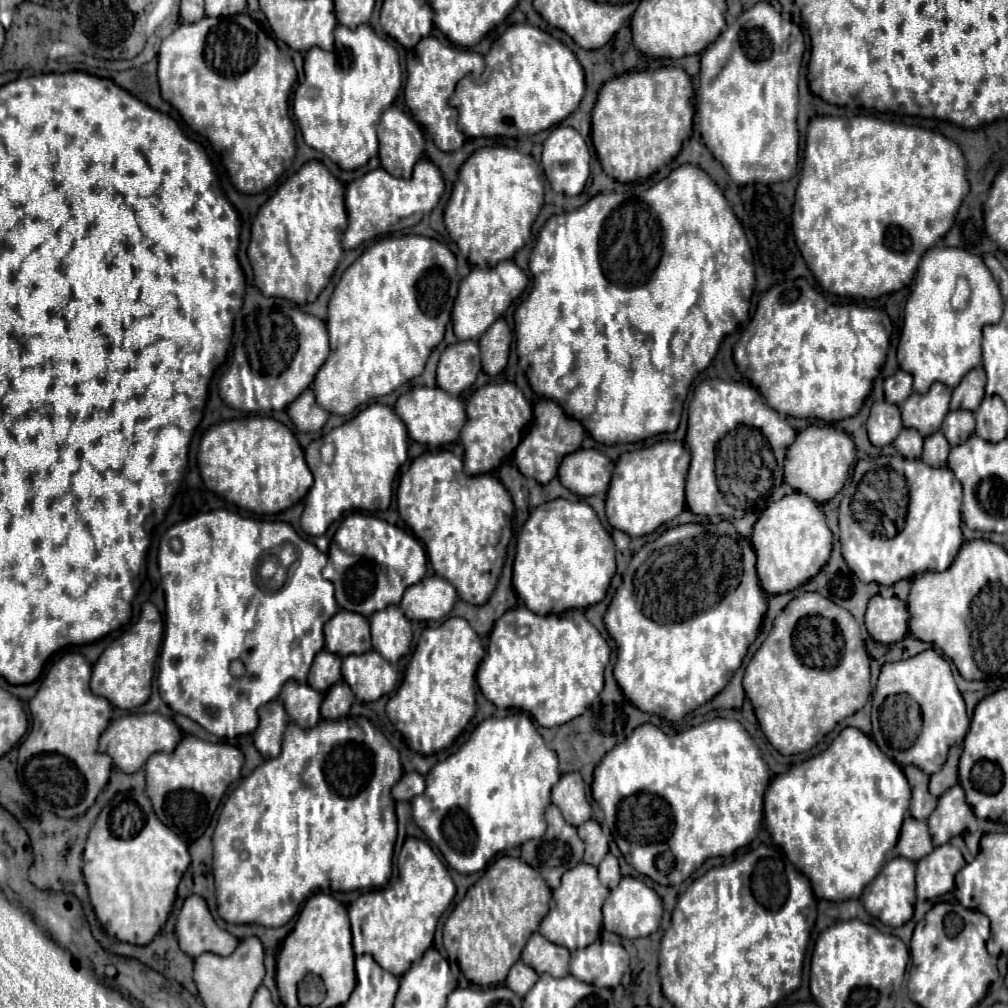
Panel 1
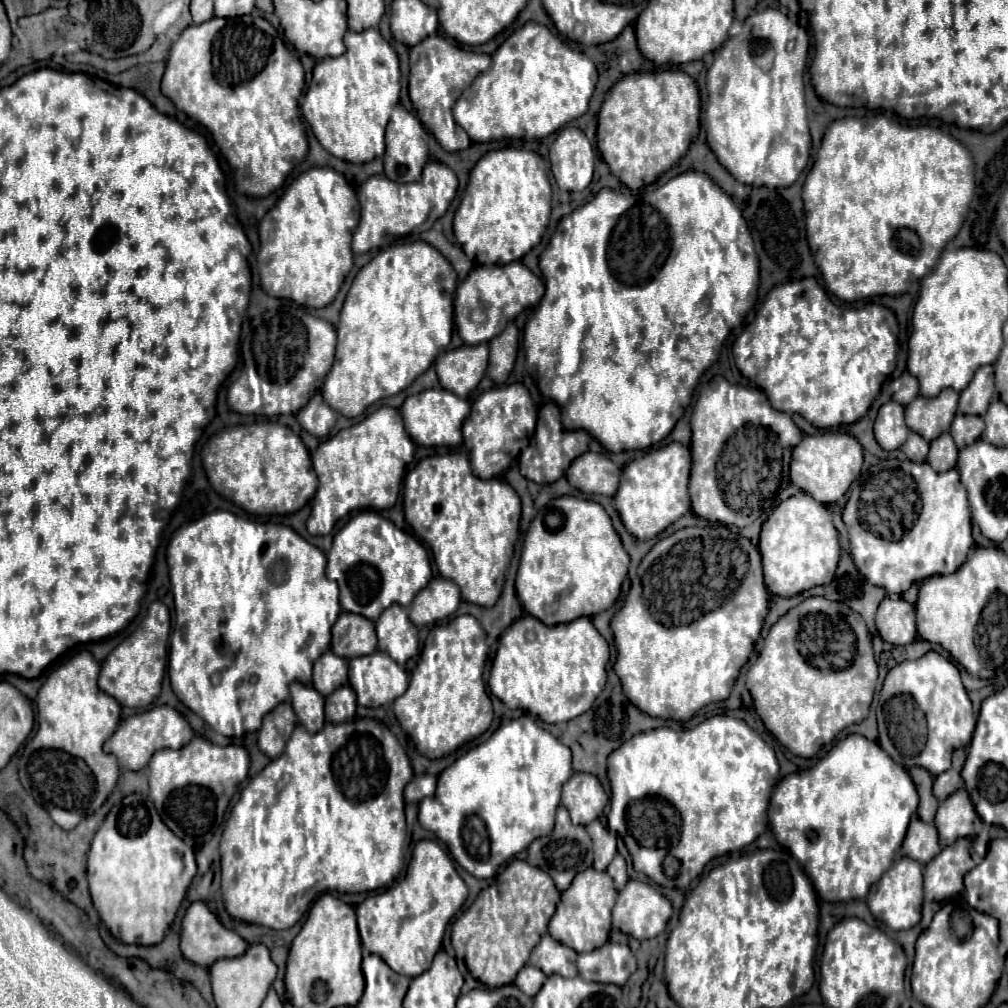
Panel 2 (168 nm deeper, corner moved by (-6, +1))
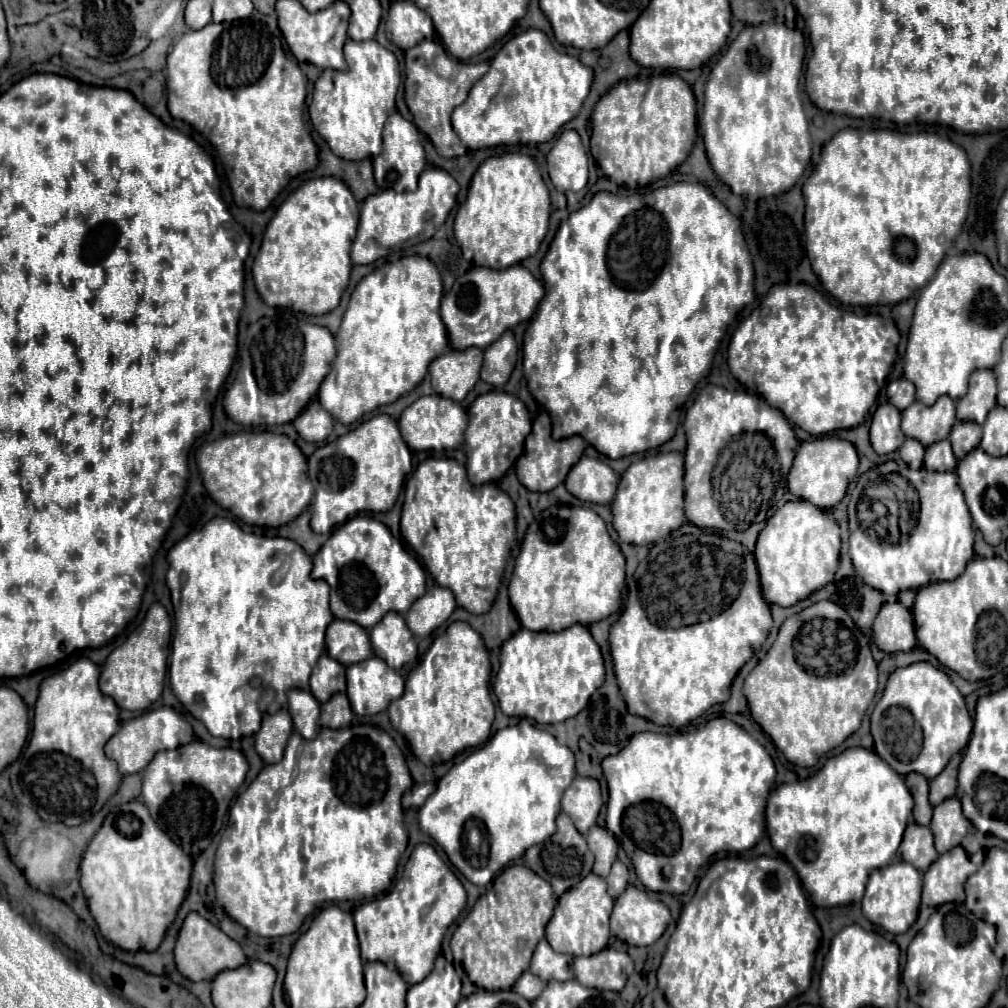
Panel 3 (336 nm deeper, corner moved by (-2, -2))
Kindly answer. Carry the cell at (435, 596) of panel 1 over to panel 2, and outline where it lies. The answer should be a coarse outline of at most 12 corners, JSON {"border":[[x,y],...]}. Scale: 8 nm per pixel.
{"border":[[435,577],[415,595],[407,613],[417,627],[453,615],[461,593]]}

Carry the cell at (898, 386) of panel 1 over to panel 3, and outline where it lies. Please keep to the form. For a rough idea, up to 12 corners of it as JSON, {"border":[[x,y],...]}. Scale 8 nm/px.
{"border":[[899,378],[889,392],[889,402],[905,410],[915,402],[915,386]]}

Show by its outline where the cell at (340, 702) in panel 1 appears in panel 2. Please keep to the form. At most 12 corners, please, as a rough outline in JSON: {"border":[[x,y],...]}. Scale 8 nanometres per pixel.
{"border":[[349,685],[325,698],[325,720],[351,721],[357,709]]}

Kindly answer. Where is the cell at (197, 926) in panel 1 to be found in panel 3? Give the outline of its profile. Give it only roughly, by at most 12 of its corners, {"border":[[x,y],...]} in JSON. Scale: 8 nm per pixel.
{"border":[[197,912],[185,918],[175,964],[213,980],[247,962],[241,946]]}

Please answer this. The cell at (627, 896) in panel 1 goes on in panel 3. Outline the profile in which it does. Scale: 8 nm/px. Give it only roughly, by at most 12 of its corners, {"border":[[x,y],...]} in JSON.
{"border":[[627,886],[615,900],[611,932],[629,946],[651,946],[669,908]]}

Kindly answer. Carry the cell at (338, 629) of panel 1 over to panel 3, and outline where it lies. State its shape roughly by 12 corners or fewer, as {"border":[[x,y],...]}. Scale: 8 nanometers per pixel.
{"border":[[333,620],[325,642],[341,664],[373,654],[367,630]]}

